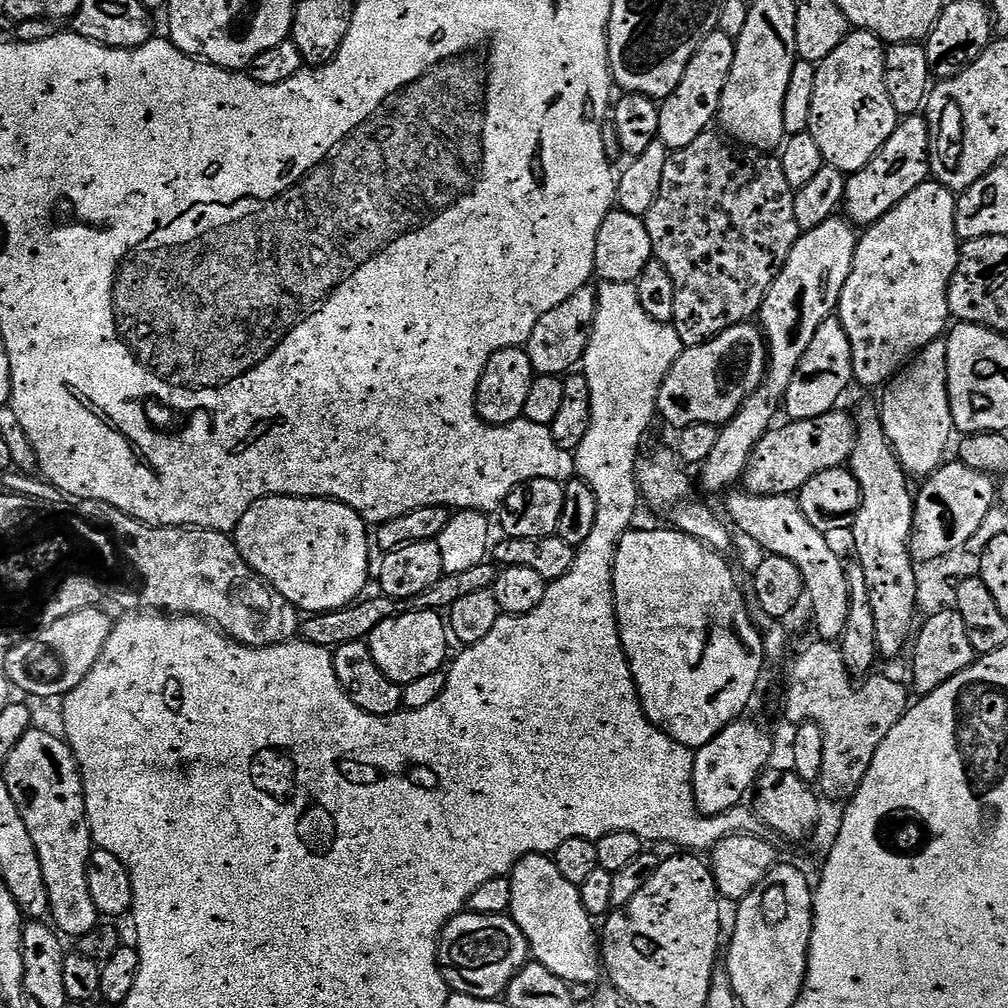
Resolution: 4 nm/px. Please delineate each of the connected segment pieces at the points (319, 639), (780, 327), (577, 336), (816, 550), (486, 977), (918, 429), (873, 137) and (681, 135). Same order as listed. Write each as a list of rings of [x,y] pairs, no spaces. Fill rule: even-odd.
[[[485,562],[464,574],[444,575],[438,582],[434,582],[434,586],[430,586],[430,590],[422,590],[422,594],[418,594],[414,598],[395,600],[383,594],[375,594],[376,596],[370,597],[369,600],[361,598],[356,603],[348,605],[347,608],[309,615],[301,623],[299,635],[307,640],[308,643],[314,646],[322,646],[329,650],[335,649],[336,645],[345,644],[346,642],[367,641],[369,634],[378,626],[382,626],[382,622],[386,622],[386,618],[394,618],[407,612],[431,612],[433,610],[452,608],[454,602],[459,602],[462,598],[462,594],[466,594],[473,588],[481,587],[482,582],[487,581],[484,579],[488,575],[489,579],[493,572],[493,565]]]
[[[844,218],[822,222],[822,226],[796,239],[790,258],[786,258],[778,278],[774,278],[758,313],[758,324],[766,341],[764,378],[740,403],[740,408],[727,424],[720,428],[718,442],[710,458],[699,465],[699,487],[701,484],[708,492],[723,493],[741,483],[750,454],[754,454],[754,446],[762,442],[769,428],[773,427],[775,420],[772,419],[776,412],[778,416],[781,411],[784,395],[798,370],[798,362],[802,362],[802,354],[806,354],[806,346],[810,346],[810,338],[814,338],[818,326],[837,311],[842,286],[846,286],[846,278],[854,262],[857,239],[857,229]]]
[[[589,286],[570,294],[566,302],[554,306],[542,318],[538,318],[538,326],[534,326],[534,334],[530,334],[526,351],[532,370],[536,376],[563,377],[571,373],[572,368],[584,359],[584,351],[592,333],[592,323],[596,317],[596,288]]]
[[[732,490],[727,496],[727,519],[734,528],[736,523],[735,531],[749,536],[758,547],[765,548],[763,551],[767,555],[781,556],[798,566],[804,579],[806,600],[812,603],[812,620],[820,635],[817,637],[824,642],[839,641],[842,630],[846,630],[846,614],[850,614],[850,590],[846,582],[845,561],[840,561],[839,554],[832,549],[832,544],[828,541],[831,539],[810,526],[795,495],[755,496],[743,490]]]
[[[465,910],[441,930],[438,959],[440,972],[453,993],[479,1000],[498,1000],[507,993],[514,974],[529,963],[530,949],[511,915],[487,916]]]
[[[938,339],[926,345],[888,381],[883,392],[884,401],[878,404],[878,415],[904,471],[912,478],[931,476],[945,463],[948,435],[954,432],[948,397],[947,343]]]
[[[849,31],[848,37],[816,65],[808,132],[818,142],[829,168],[851,174],[865,168],[894,134],[898,117],[886,94],[886,45],[872,32]]]
[[[719,30],[706,32],[702,42],[698,42],[698,50],[694,50],[694,58],[690,58],[686,74],[682,74],[682,82],[678,82],[678,90],[674,90],[674,94],[667,96],[660,104],[658,138],[668,149],[690,146],[694,138],[713,127],[720,111],[720,99],[726,86],[726,78],[730,78],[730,66],[734,66],[735,49],[735,40]]]

